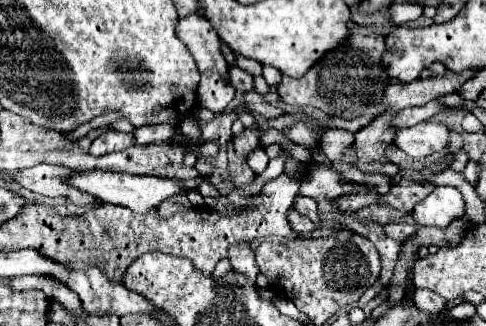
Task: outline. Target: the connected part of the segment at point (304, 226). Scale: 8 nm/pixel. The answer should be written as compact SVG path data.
M288 209L288 221L290 221L290 227L298 233L306 233L314 229L314 223L308 217L300 215L296 209Z

